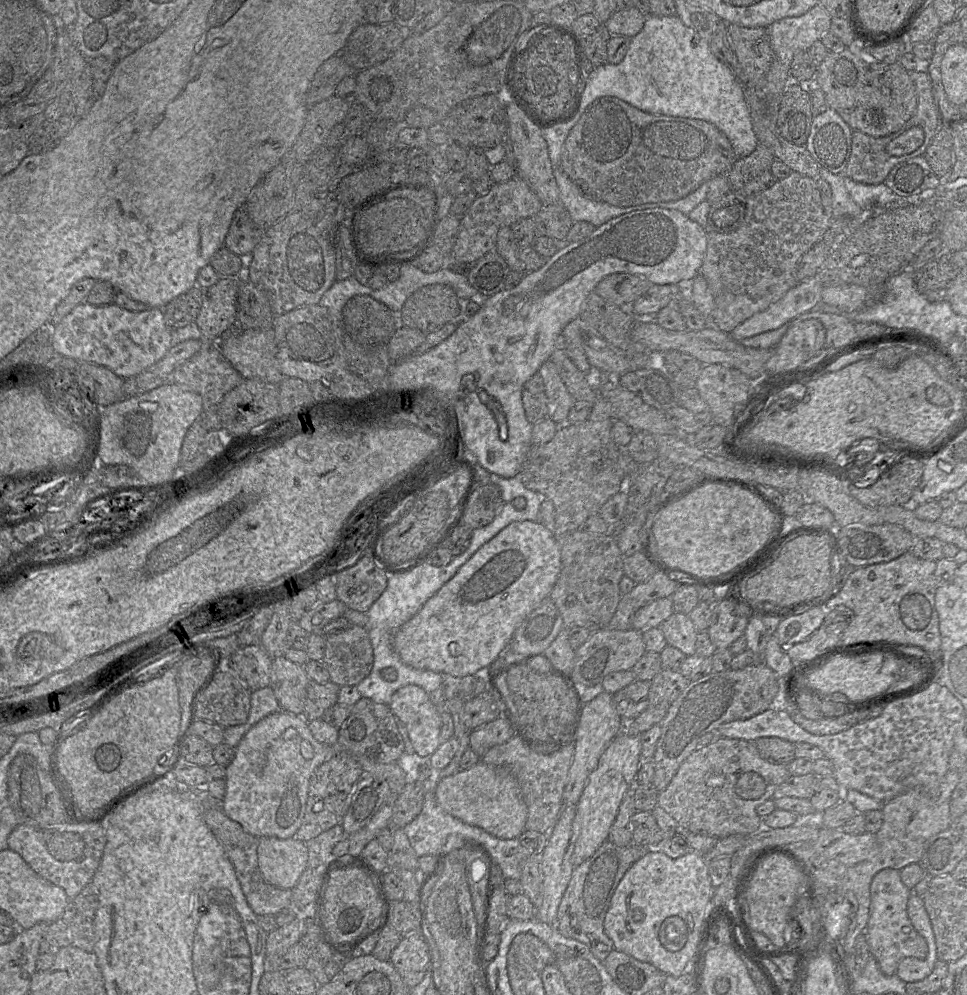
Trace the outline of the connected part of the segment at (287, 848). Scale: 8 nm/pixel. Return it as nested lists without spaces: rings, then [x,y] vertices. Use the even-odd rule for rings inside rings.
[[[260,837],[257,856],[263,879],[278,888],[294,888],[308,867],[307,846],[295,837]]]

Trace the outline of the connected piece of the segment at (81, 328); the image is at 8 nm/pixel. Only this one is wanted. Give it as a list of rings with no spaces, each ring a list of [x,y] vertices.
[[[83,301],[51,329],[52,346],[59,355],[104,366],[123,379],[147,369],[172,347],[171,330],[160,308],[132,312],[115,303],[94,306]]]

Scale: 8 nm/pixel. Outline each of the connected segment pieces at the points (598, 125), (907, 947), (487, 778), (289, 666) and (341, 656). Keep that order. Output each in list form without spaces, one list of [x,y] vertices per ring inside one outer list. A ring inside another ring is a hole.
[[[603,96],[586,108],[571,129],[562,149],[559,166],[587,197],[613,206],[627,207],[682,199],[704,182],[719,175],[728,175],[737,159],[729,139],[710,122],[655,115],[617,97]]]
[[[884,868],[877,872],[870,884],[870,909],[868,922],[865,928],[865,937],[870,954],[875,957],[880,970],[885,975],[896,974],[900,961],[906,957],[924,959],[927,955],[927,943],[925,939],[914,929],[908,917],[907,902],[910,895],[911,890],[902,882],[900,870],[893,868]]]
[[[480,760],[467,770],[441,778],[435,798],[446,813],[497,838],[518,838],[525,830],[527,806],[516,778],[506,767],[488,765]]]
[[[285,656],[272,660],[270,686],[281,710],[303,715],[309,681],[305,665],[296,664]]]
[[[354,625],[344,632],[326,635],[322,661],[327,666],[331,682],[340,687],[357,685],[369,675],[374,661],[367,629]]]

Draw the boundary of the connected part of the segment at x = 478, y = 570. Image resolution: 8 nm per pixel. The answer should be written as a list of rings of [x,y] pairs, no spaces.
[[[515,521],[511,522],[508,526],[503,528],[497,535],[495,535],[491,540],[486,542],[484,545],[482,545],[471,557],[470,559],[464,563],[457,571],[457,573],[445,584],[441,587],[441,589],[433,595],[424,605],[423,607],[418,611],[417,614],[415,614],[409,621],[407,621],[405,624],[403,624],[394,634],[393,636],[393,649],[394,651],[399,655],[400,659],[407,665],[416,668],[416,669],[425,669],[425,670],[431,670],[437,673],[440,673],[442,675],[451,675],[453,677],[462,678],[465,676],[473,676],[475,673],[477,673],[482,668],[488,668],[498,657],[500,657],[508,648],[509,643],[512,639],[512,636],[517,629],[517,627],[521,624],[521,622],[534,610],[538,607],[538,605],[541,603],[541,601],[547,597],[549,597],[557,578],[560,574],[561,570],[561,553],[560,548],[558,545],[557,538],[553,534],[551,530],[546,528],[542,523],[539,521]]]

